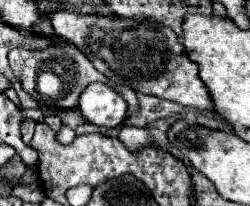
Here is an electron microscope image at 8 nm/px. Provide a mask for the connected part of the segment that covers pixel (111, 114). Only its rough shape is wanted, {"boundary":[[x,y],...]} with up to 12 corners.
{"boundary":[[106,84],[80,94],[82,116],[98,126],[120,126],[126,102]]}

